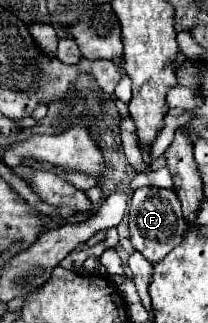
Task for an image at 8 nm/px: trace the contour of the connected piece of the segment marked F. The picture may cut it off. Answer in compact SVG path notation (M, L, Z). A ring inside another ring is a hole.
M137 189L129 201L129 229L133 247L143 253L151 263L161 261L173 247L181 243L187 229L177 193L171 189Z

